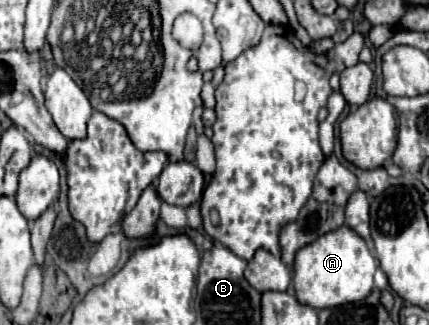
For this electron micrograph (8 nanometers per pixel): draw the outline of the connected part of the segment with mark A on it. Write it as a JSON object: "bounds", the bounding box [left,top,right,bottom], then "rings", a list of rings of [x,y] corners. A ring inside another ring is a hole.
{"bounds":[294,226,376,308],"rings":[[[340,226],[330,234],[324,234],[314,242],[314,246],[306,246],[302,254],[294,260],[294,286],[296,298],[302,304],[312,308],[334,308],[348,302],[358,302],[370,294],[374,288],[374,272],[376,258],[370,254],[362,236],[358,236],[350,226]]]}

